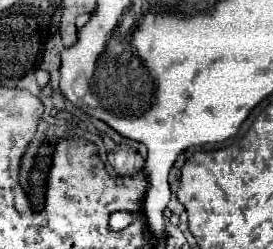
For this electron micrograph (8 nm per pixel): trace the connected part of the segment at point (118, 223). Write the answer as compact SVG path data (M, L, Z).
M127 211L114 212L109 219L110 228L113 231L120 231L133 221L133 214Z

